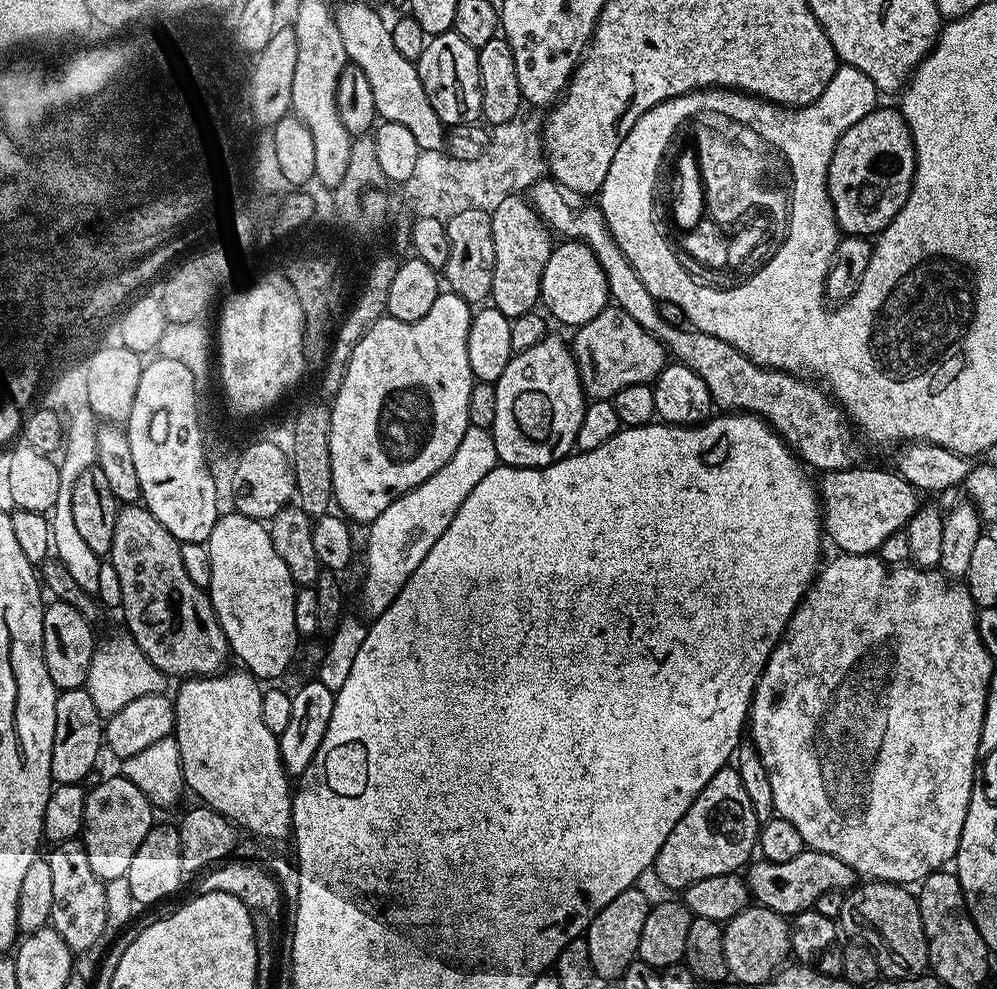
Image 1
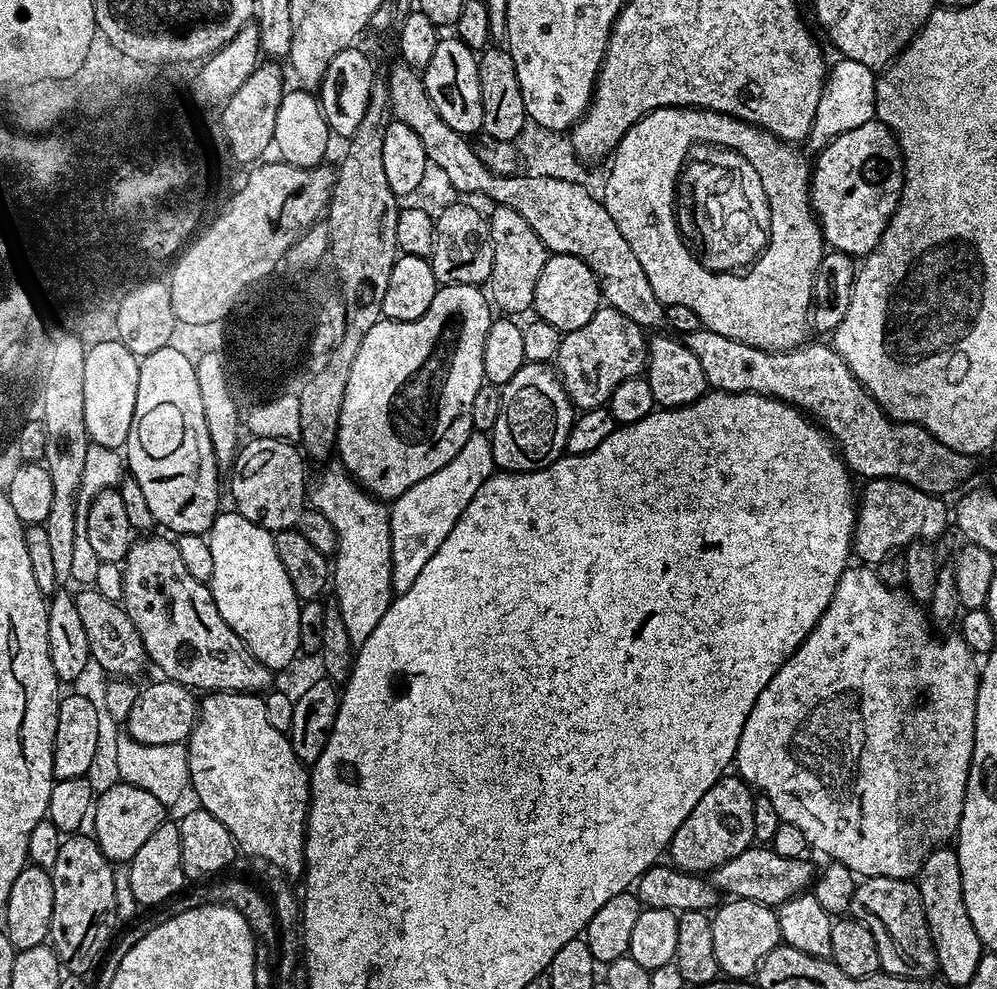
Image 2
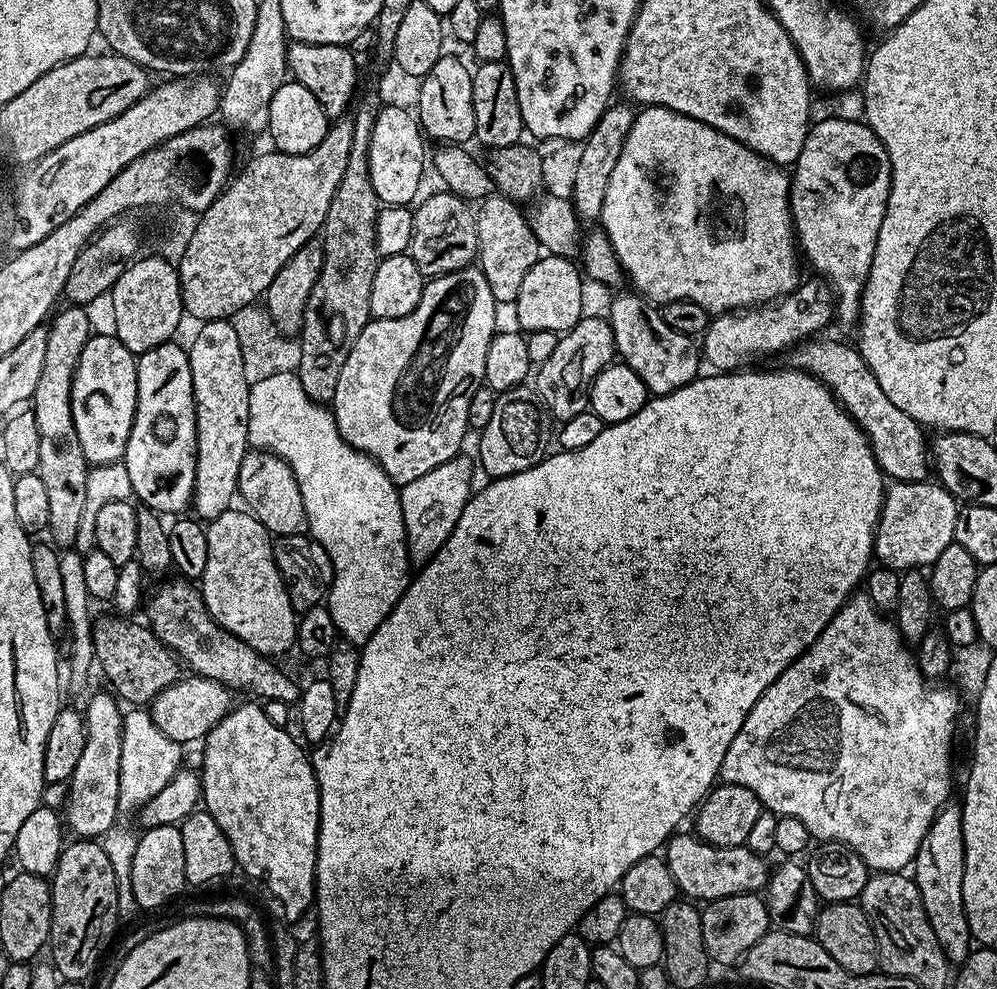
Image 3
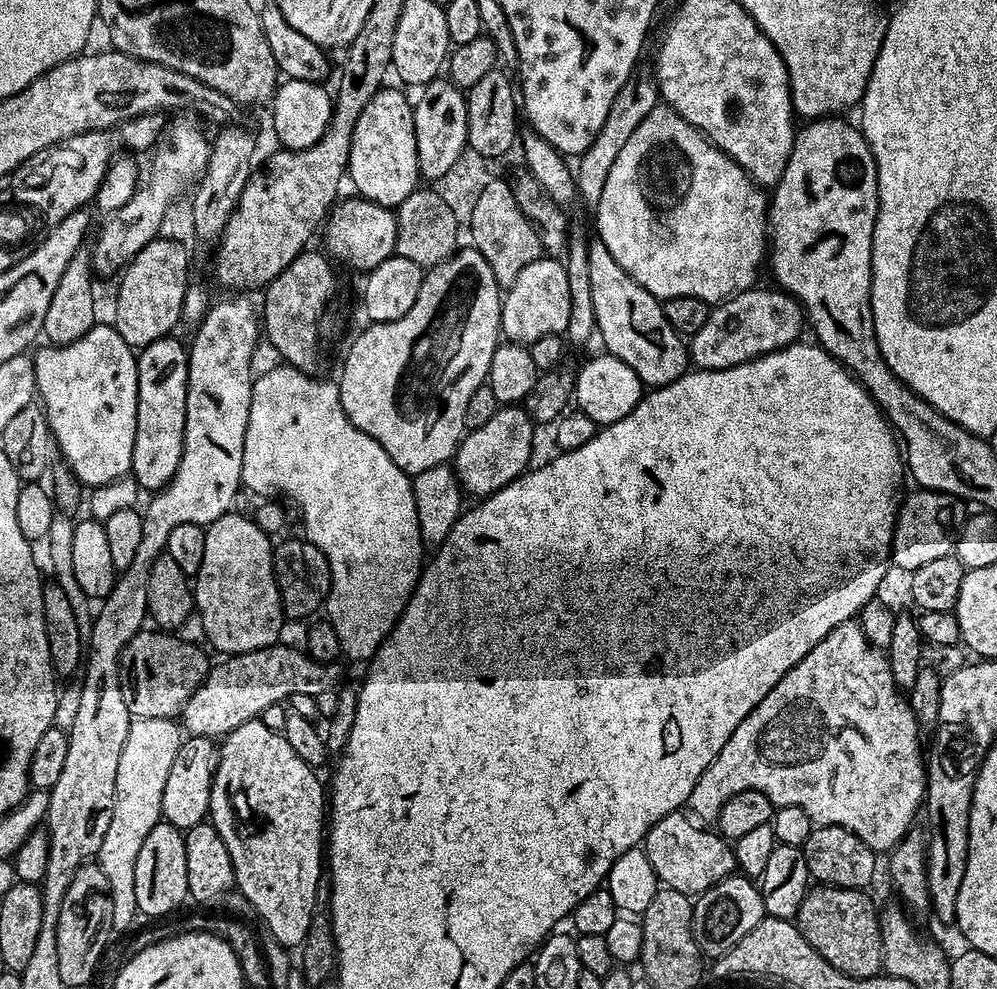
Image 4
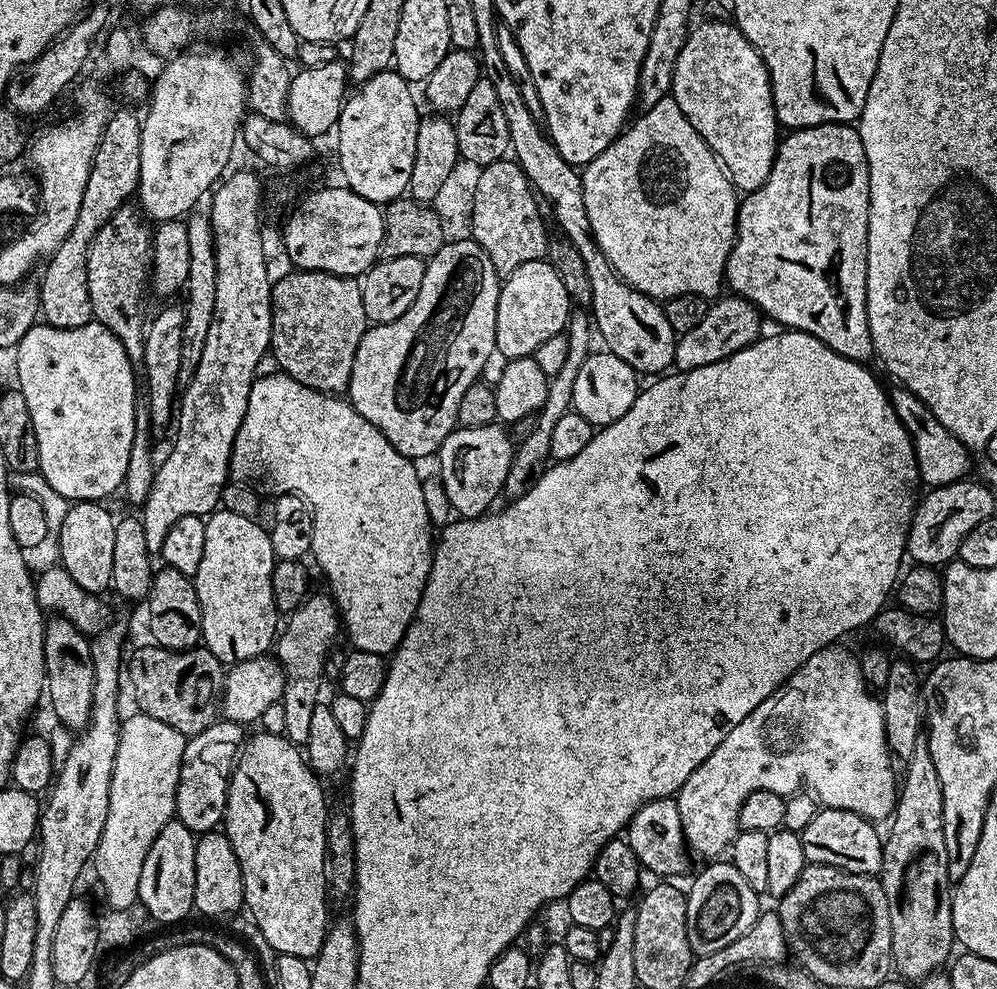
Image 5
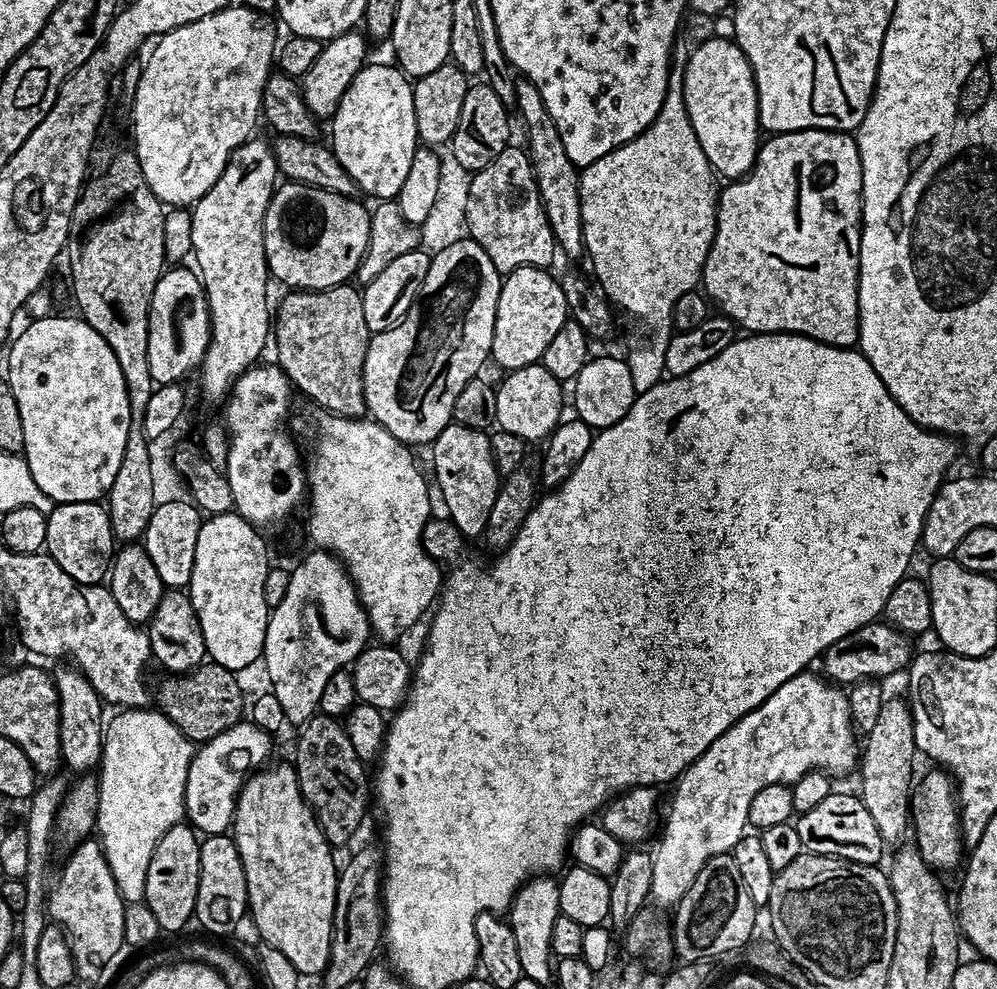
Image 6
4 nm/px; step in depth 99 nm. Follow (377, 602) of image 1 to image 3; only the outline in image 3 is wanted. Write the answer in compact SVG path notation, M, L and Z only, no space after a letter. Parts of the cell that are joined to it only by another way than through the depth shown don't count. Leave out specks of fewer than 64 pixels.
M457 454L442 466L434 466L422 478L414 478L414 482L400 488L400 501L402 502L402 518L406 526L406 542L408 543L408 559L413 565L423 566L429 564L442 550L446 538L454 530L458 518L462 518L462 510L474 491L472 485L472 464L464 457Z

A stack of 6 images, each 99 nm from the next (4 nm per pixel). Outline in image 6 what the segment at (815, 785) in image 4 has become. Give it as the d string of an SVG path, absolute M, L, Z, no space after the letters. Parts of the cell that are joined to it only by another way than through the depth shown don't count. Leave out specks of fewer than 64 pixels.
M812 670L799 672L794 678L782 682L782 686L778 686L778 690L774 690L774 694L762 702L762 706L730 726L730 730L719 736L675 781L676 793L672 796L668 817L662 820L664 833L660 836L660 845L654 848L651 899L657 900L655 903L661 909L671 909L680 903L686 890L694 886L694 878L698 878L702 866L706 866L710 858L731 853L732 847L746 835L750 802L754 794L762 790L762 786L791 786L807 772L827 772L833 778L844 776L847 772L855 773L861 751L858 732L852 723L848 693L843 687L833 684L823 675L815 676Z

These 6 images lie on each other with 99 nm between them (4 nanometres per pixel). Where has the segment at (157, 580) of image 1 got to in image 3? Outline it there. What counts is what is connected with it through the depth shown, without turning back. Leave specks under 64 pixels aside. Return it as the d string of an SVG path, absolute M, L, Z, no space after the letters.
M182 578L175 579L165 581L166 584L155 592L148 604L146 620L152 632L176 654L177 659L193 675L210 678L231 691L250 692L263 701L281 700L289 706L299 703L301 685L284 674L275 661L263 657L248 643L220 627L209 614L204 598L195 585Z

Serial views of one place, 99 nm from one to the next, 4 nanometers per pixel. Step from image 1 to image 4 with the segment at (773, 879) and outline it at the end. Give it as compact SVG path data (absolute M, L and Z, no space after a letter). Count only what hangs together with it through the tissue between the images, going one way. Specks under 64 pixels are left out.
M683 811L666 814L644 836L642 845L650 866L654 866L657 881L693 898L701 896L710 886L722 882L737 871L736 849L715 831L707 832L699 823L691 824Z

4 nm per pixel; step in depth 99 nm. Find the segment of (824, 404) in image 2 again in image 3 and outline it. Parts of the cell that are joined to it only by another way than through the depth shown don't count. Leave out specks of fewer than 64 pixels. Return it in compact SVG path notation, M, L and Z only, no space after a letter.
M809 338L795 345L787 353L787 356L789 355L787 363L799 371L809 372L812 377L822 381L832 391L836 401L852 415L852 420L866 434L866 438L872 447L874 458L878 462L881 472L884 473L889 481L927 481L930 476L930 460L926 455L926 440L924 444L925 429L917 420L910 418L910 414L898 410L898 406L894 406L894 402L890 402L890 398L886 398L886 394L882 391L882 386L878 386L878 378L874 378L874 370L870 370L866 358L862 358L859 347L852 346L852 348L847 348L840 340L820 339L824 338Z

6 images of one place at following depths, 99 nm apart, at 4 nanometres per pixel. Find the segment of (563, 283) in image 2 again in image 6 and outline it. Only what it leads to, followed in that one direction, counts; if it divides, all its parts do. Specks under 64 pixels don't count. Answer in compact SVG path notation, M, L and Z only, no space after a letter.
M526 266L507 273L498 294L491 359L494 364L496 360L497 366L503 370L537 363L546 346L550 346L554 334L562 330L569 318L566 294L562 294L562 286L558 286L551 271Z

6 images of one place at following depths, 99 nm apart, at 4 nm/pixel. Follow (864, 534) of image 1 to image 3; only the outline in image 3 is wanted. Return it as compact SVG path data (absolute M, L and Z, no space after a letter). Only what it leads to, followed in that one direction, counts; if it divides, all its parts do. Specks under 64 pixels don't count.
M906 480L892 482L884 493L884 505L876 523L874 556L883 567L897 570L920 570L931 566L954 543L958 501L939 482Z

